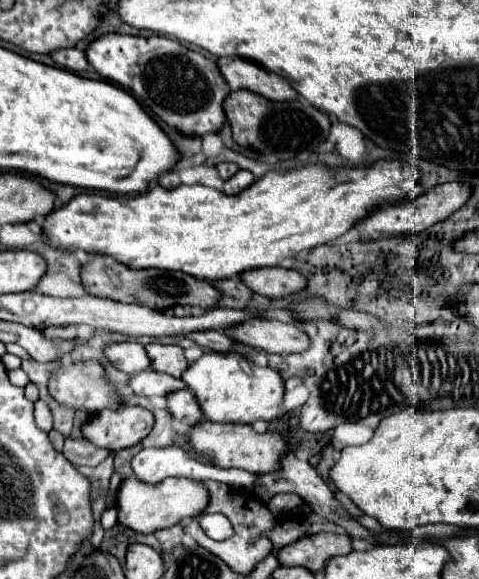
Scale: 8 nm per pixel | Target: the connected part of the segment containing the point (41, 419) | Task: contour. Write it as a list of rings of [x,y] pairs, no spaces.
[[[38,400],[34,404],[34,420],[40,430],[44,430],[44,432],[52,430],[52,412],[44,400]]]

